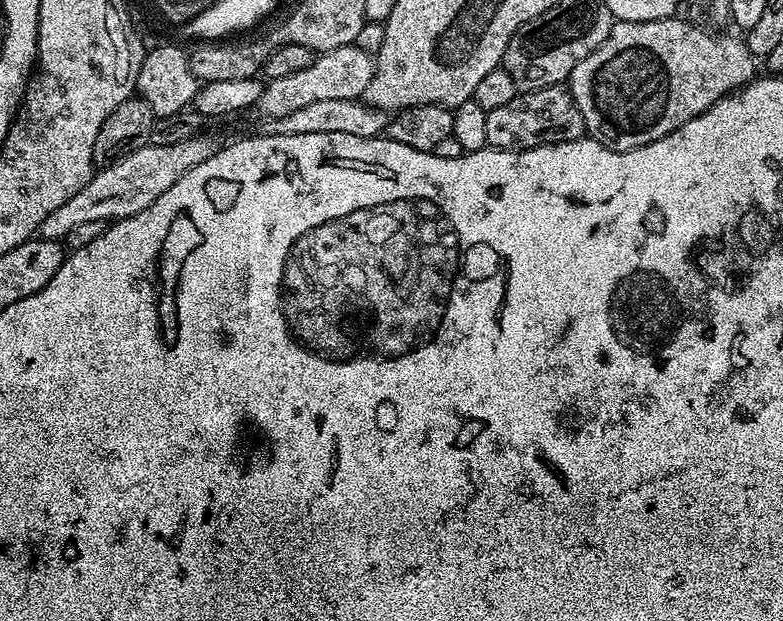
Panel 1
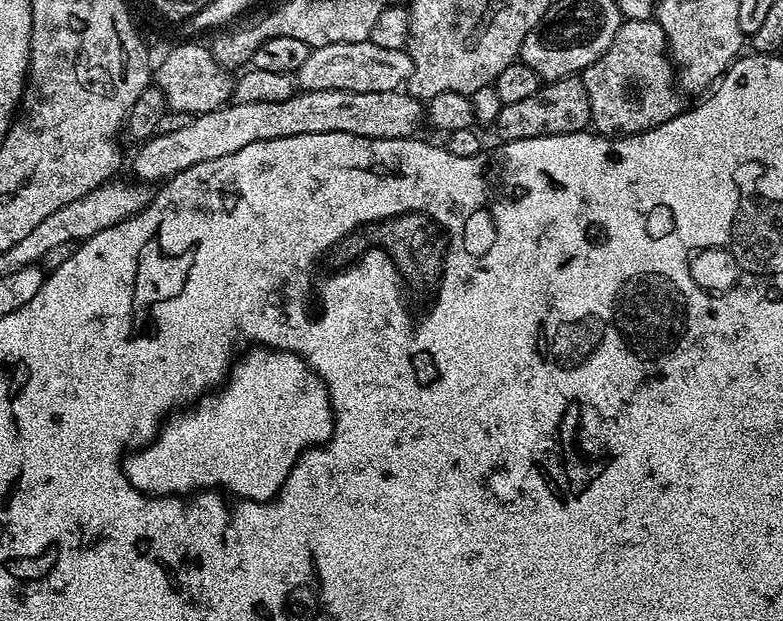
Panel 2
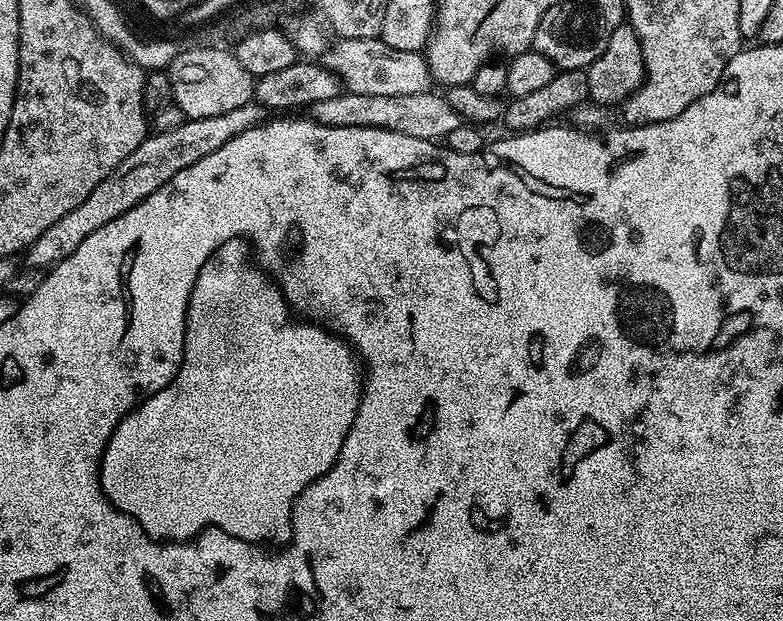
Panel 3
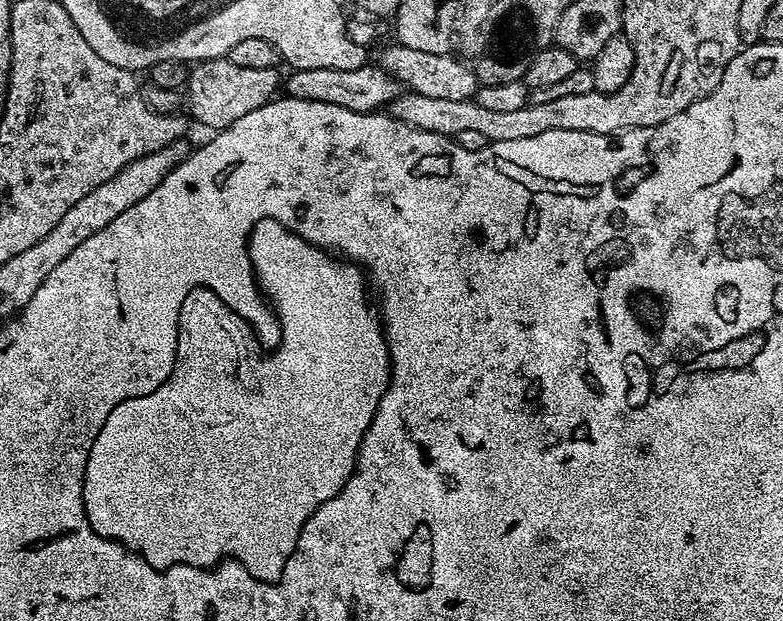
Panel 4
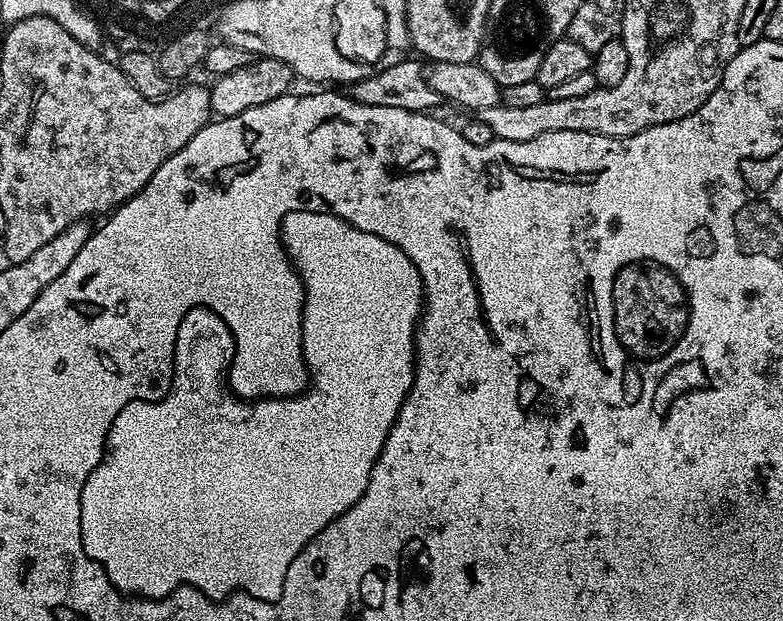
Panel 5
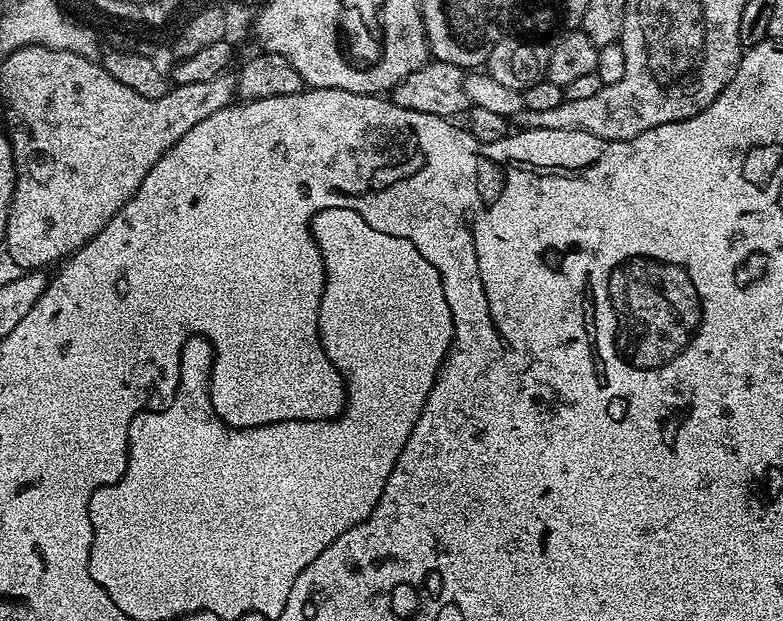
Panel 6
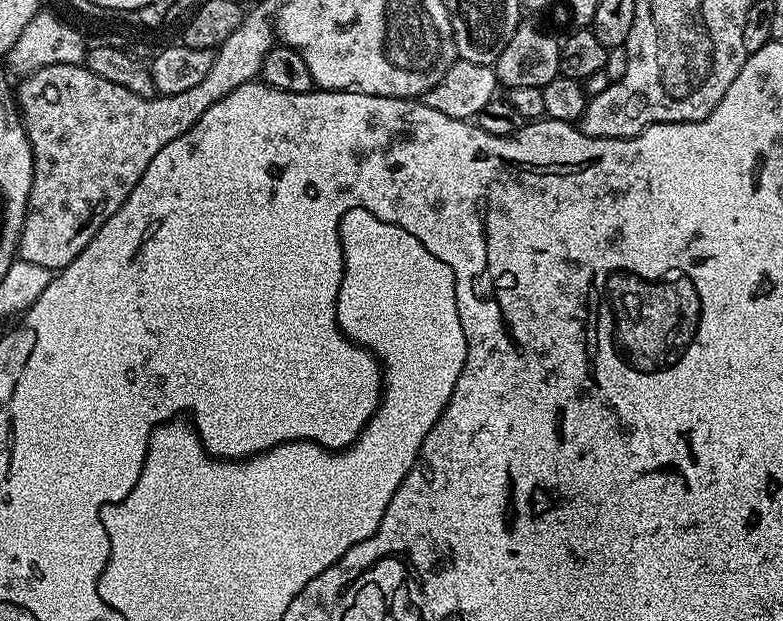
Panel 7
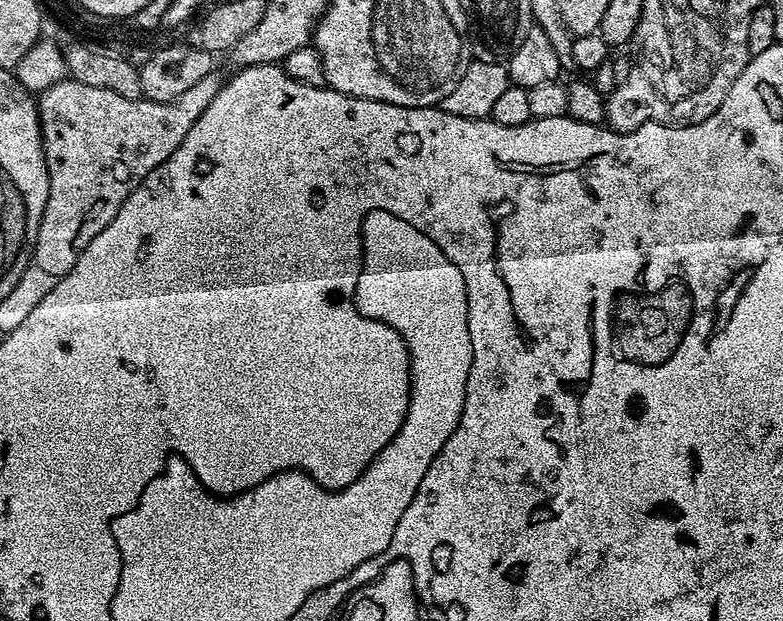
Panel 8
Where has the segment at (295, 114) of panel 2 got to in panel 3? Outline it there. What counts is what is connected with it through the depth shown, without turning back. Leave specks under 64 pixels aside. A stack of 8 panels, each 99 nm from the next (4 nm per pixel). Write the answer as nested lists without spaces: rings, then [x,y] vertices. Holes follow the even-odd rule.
[[[346,90],[334,98],[314,102],[310,116],[326,126],[370,126],[433,142],[443,141],[450,130],[458,130],[462,123],[459,114],[450,106],[447,95],[440,93],[439,96],[436,90],[422,94],[358,94]],[[253,102],[246,106],[238,106],[238,110],[230,110],[230,114],[218,114],[218,118],[185,119],[184,124],[174,126],[174,130],[149,134],[142,146],[134,150],[134,154],[130,154],[105,180],[98,182],[94,190],[90,190],[90,198],[86,198],[86,202],[74,206],[70,214],[62,214],[62,218],[58,218],[54,226],[47,228],[26,249],[27,266],[51,269],[59,260],[65,260],[67,256],[74,254],[74,250],[78,250],[78,246],[82,246],[87,236],[98,230],[98,226],[114,222],[118,214],[126,214],[126,210],[154,194],[154,190],[166,186],[166,182],[170,182],[174,174],[186,170],[186,166],[194,166],[194,162],[206,158],[206,154],[214,154],[214,150],[226,146],[230,138],[238,138],[238,134],[263,124],[265,119],[265,107]]]

